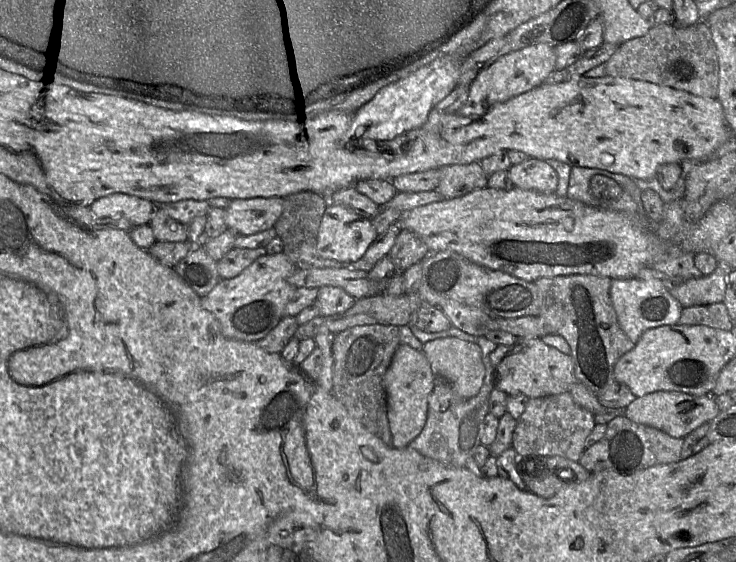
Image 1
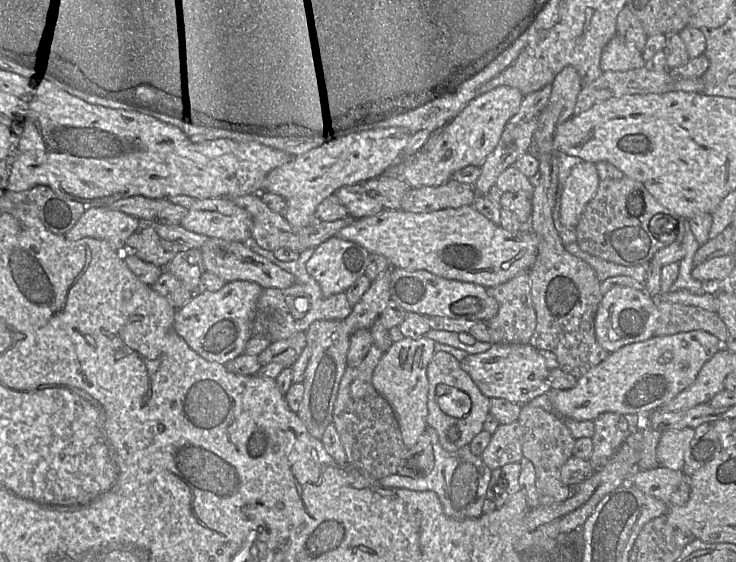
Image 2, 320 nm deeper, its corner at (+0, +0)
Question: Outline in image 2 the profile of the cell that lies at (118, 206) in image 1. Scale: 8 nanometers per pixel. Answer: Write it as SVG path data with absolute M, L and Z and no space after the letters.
M110 206L89 207L65 236L77 241L96 238L107 241L115 250L125 253L127 239L139 231L142 222Z

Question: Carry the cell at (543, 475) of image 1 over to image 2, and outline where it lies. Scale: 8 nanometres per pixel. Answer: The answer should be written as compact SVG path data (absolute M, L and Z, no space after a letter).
M659 465L656 469L637 471L627 483L669 504L672 493L685 480L687 477L682 470L671 470Z

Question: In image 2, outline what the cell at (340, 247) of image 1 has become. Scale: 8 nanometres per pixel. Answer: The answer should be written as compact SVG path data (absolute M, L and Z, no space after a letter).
M333 236L317 246L307 262L308 273L319 283L325 297L332 296L347 289L365 274L370 253L355 242Z

